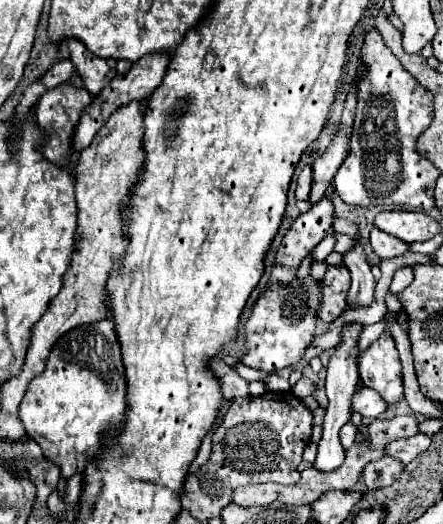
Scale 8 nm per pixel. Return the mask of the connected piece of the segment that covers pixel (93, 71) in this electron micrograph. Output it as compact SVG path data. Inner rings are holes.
M68 39L68 51L70 61L78 67L78 75L92 95L98 95L98 91L102 91L116 75L116 61L92 55L80 39Z

